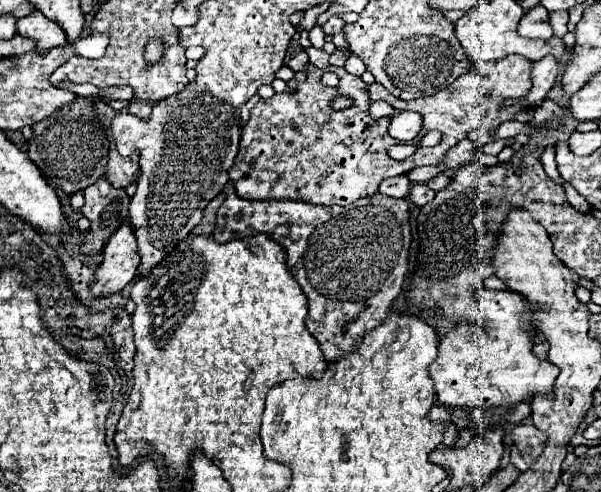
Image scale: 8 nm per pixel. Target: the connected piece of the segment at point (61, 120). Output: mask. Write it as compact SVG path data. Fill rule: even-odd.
M75 96L69 104L61 106L53 116L33 124L33 138L27 142L27 156L37 168L41 170L45 180L53 188L63 190L67 196L75 192L83 192L89 184L95 184L99 178L105 176L107 168L107 154L109 154L109 140L101 128L99 118L95 118L95 98Z

